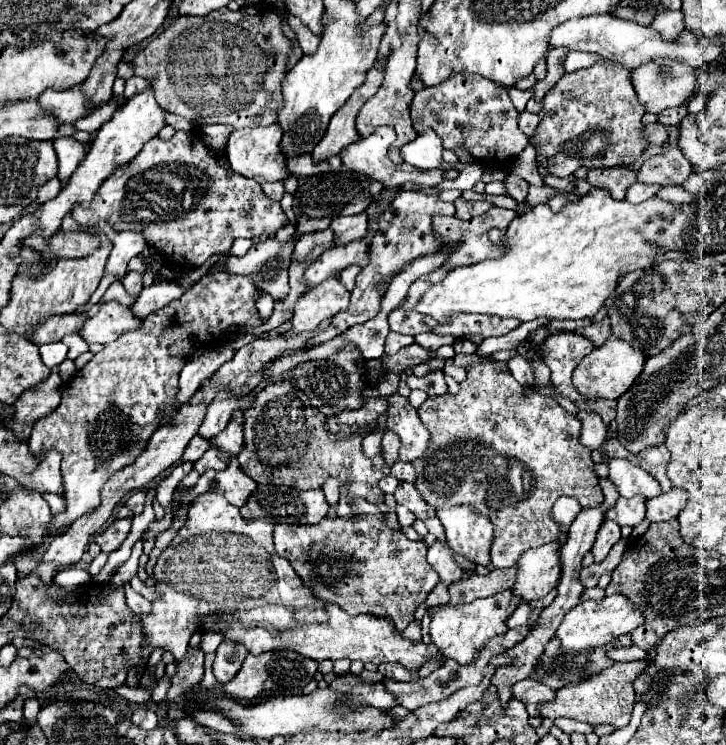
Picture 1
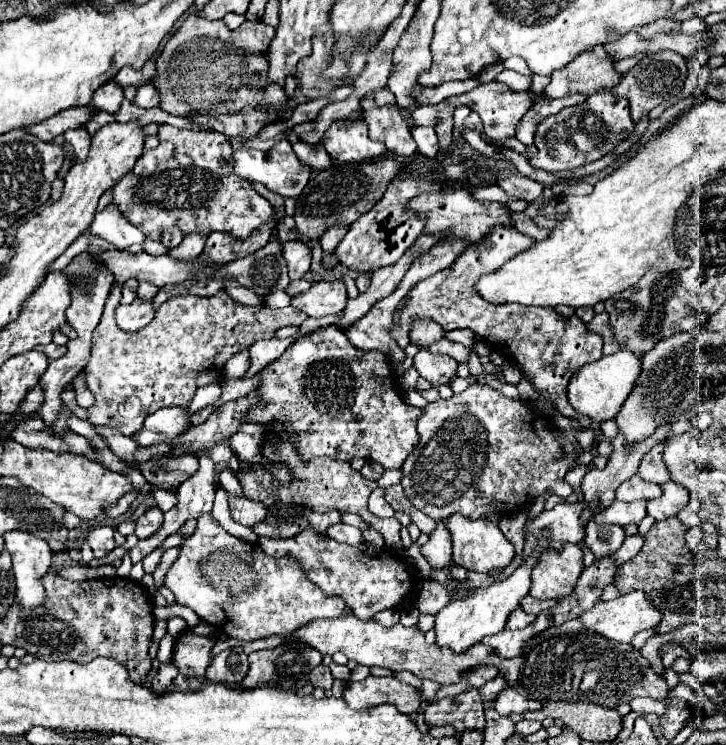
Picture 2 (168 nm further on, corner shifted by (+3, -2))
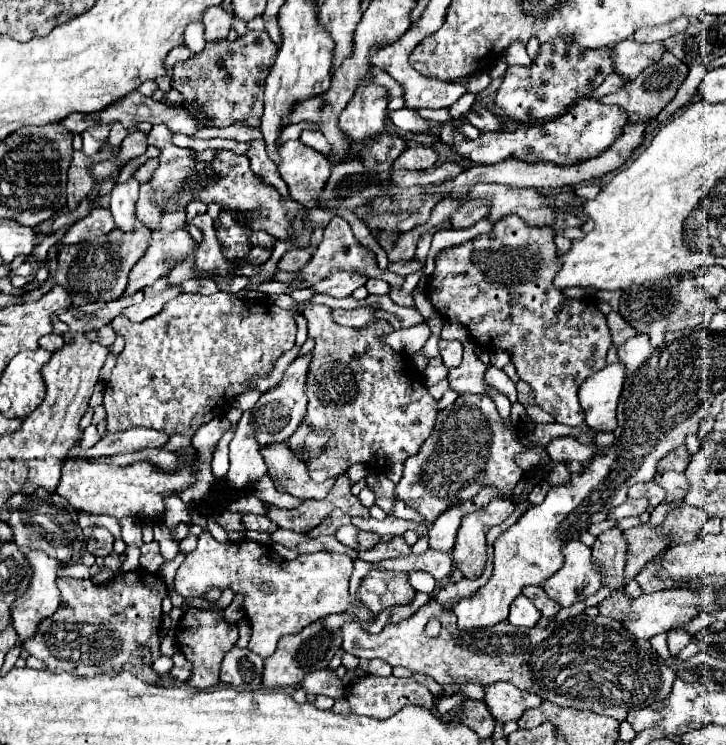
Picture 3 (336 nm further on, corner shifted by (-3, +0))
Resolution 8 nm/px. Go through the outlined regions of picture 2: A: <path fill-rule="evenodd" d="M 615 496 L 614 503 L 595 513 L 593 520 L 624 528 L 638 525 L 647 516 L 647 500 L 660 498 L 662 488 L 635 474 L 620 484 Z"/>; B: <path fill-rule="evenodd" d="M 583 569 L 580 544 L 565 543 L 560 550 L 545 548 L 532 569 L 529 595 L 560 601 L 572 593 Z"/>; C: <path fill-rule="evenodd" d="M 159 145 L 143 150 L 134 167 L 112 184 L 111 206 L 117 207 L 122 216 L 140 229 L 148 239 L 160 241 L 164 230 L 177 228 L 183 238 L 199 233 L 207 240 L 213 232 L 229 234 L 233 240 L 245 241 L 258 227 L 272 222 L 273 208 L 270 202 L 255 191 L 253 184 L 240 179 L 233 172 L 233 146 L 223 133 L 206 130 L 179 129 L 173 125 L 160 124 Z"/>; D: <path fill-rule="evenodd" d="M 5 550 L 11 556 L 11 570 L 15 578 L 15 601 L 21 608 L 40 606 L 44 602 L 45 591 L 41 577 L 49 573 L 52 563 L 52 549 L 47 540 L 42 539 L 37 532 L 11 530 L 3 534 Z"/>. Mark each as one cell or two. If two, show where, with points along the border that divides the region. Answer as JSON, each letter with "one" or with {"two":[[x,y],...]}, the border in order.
{"A":{"two":[[647,499],[637,498],[627,502],[616,500]]},"B":"one","C":"one","D":"one"}

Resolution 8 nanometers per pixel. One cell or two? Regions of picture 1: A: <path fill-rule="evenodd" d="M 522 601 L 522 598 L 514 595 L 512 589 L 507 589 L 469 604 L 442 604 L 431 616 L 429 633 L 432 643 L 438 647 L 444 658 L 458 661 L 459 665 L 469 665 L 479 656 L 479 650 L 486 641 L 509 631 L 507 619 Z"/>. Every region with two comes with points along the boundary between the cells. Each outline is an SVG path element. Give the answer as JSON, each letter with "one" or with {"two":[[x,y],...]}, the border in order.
{"A":"one"}

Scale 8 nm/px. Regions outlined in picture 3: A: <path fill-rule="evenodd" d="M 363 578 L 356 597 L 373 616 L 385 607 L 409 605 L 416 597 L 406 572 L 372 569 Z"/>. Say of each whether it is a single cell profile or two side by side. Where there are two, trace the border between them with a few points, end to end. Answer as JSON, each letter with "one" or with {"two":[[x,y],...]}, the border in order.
{"A":"one"}

